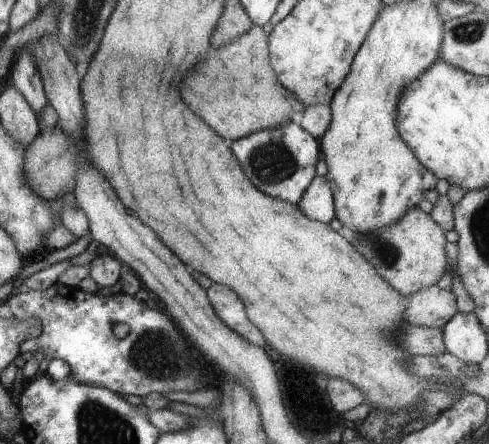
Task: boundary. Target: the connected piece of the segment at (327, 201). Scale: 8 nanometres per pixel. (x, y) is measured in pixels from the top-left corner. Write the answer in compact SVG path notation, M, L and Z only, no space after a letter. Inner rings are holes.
M316 175L296 206L308 218L324 223L332 222L336 218L336 213L333 192L328 179L325 176Z

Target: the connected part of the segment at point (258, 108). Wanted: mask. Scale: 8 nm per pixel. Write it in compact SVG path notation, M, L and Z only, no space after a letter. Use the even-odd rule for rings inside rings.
M253 25L239 38L221 46L214 56L204 58L204 62L184 78L180 94L190 110L226 140L286 126L297 120L306 108L295 94L277 81L269 63L269 34L260 25ZM194 98L200 98L200 102L194 102Z

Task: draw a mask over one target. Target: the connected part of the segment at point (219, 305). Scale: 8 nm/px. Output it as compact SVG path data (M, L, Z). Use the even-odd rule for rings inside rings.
M214 284L214 286L210 286L206 292L208 292L208 298L210 298L210 302L212 302L214 312L218 314L218 318L220 318L228 328L231 328L236 334L244 337L248 342L256 344L256 346L266 346L264 336L262 336L260 330L248 320L242 302L238 300L238 296L236 296L230 288L220 286L220 284Z

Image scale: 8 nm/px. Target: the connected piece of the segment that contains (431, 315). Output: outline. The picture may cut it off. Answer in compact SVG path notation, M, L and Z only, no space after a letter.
M436 284L415 292L404 314L408 324L441 329L457 312L452 291L440 289Z

